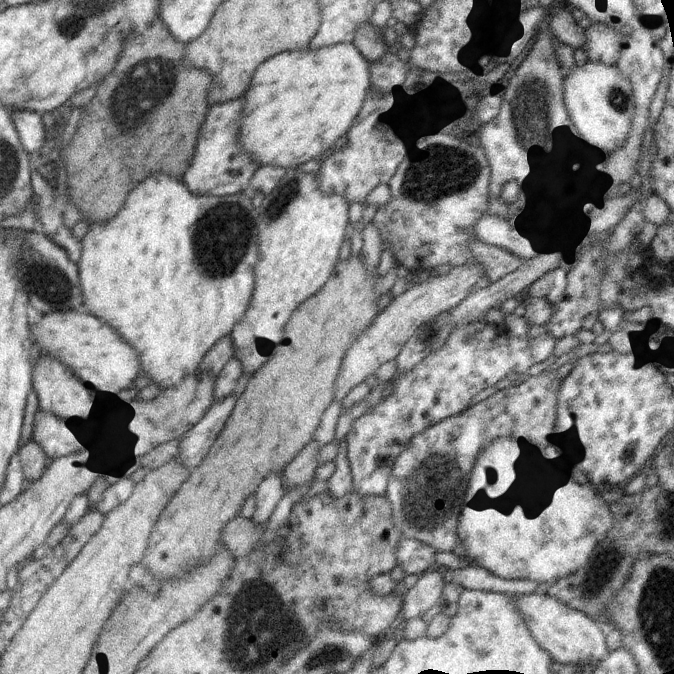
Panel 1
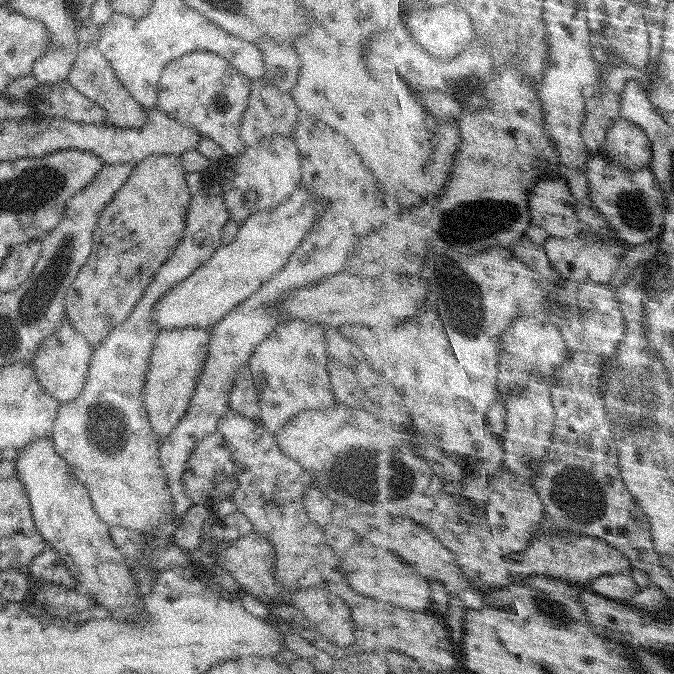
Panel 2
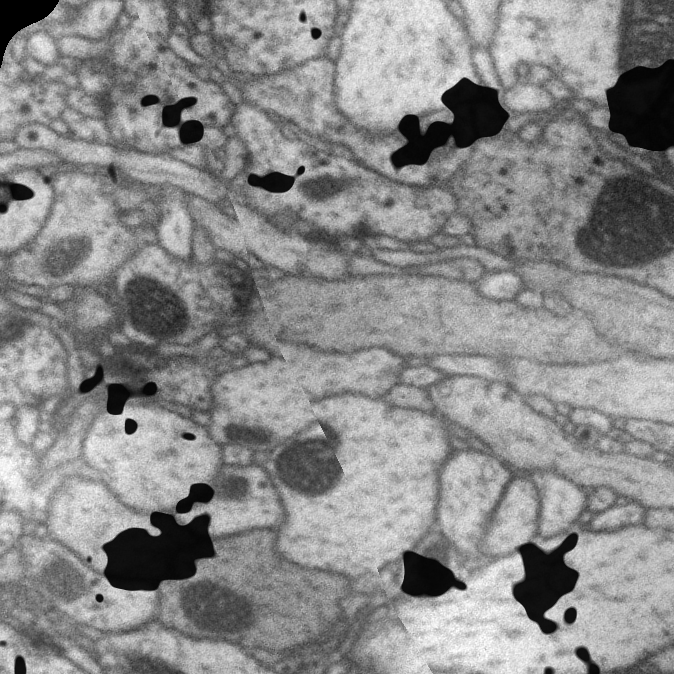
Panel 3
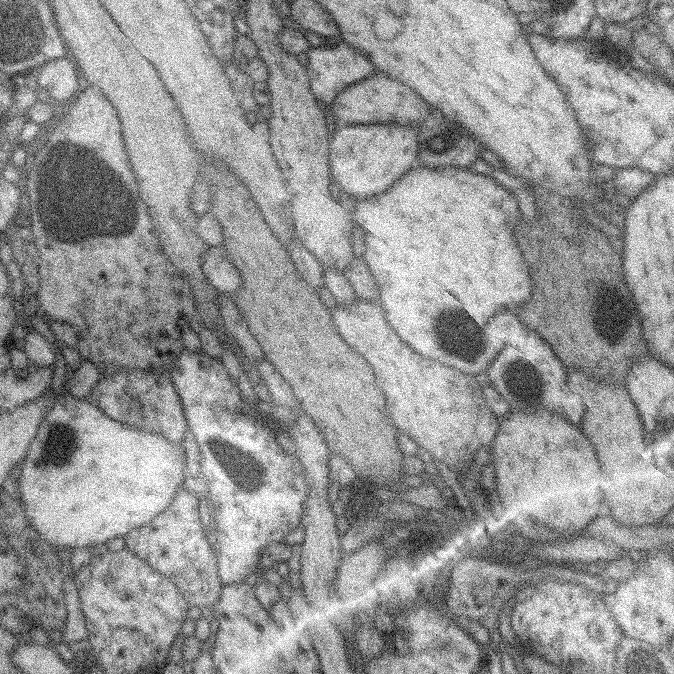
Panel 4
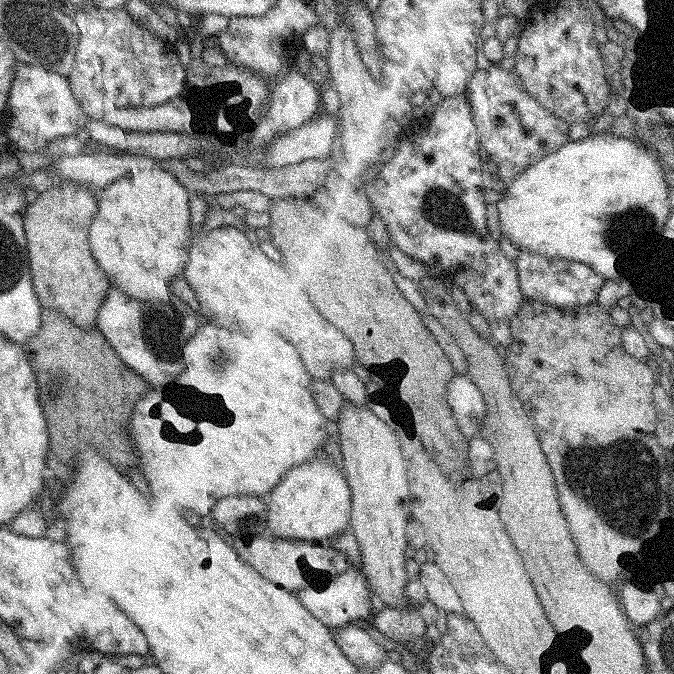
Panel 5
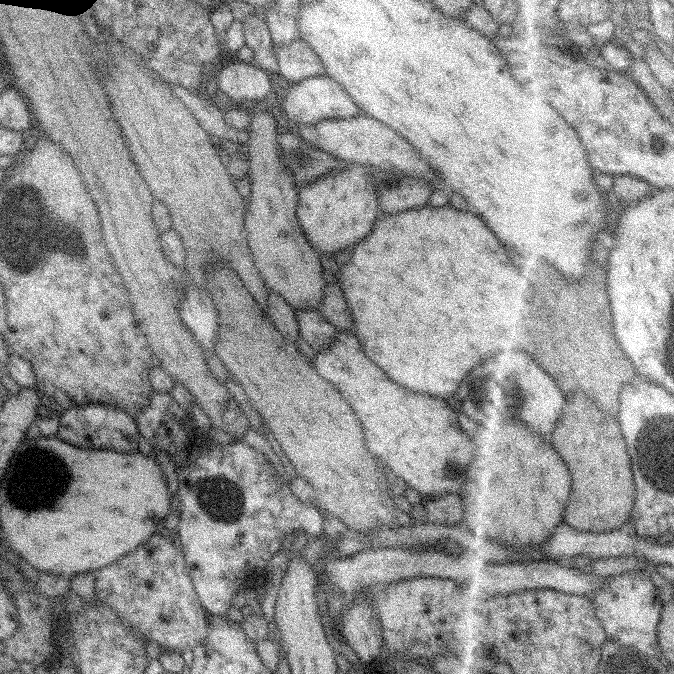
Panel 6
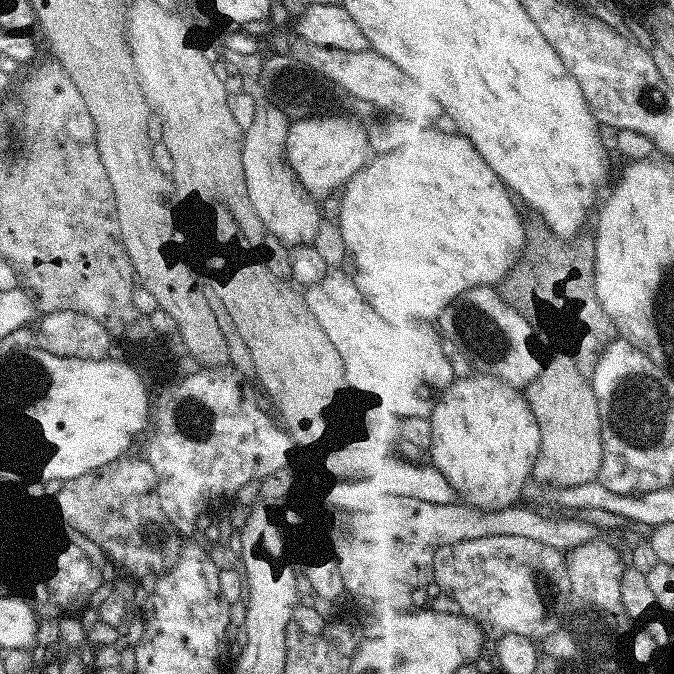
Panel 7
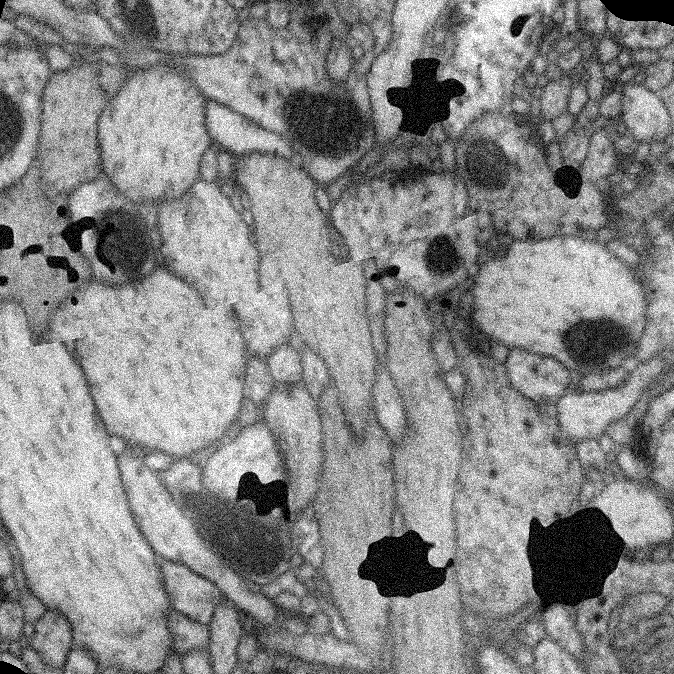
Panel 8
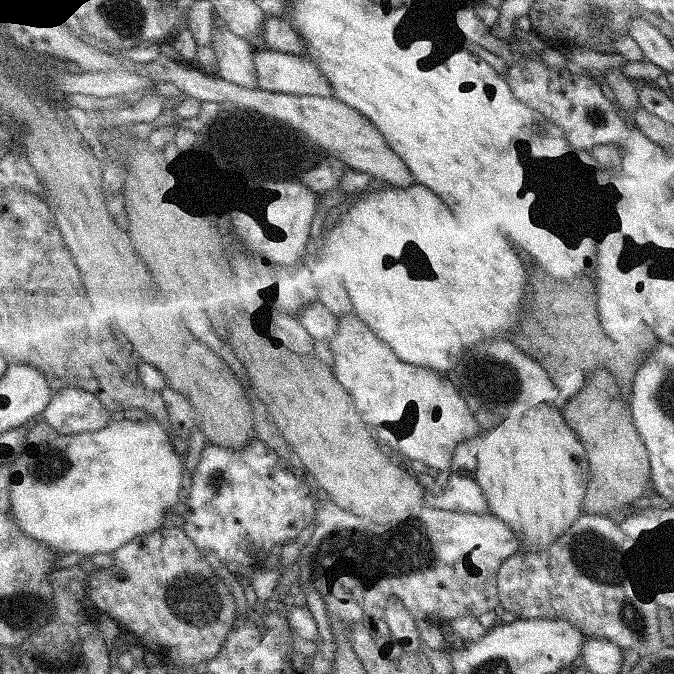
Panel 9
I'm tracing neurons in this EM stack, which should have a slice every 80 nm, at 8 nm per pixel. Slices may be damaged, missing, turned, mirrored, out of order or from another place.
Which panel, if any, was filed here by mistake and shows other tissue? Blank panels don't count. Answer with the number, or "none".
2

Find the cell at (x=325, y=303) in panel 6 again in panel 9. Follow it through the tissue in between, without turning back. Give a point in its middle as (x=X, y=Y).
(x=331, y=288)

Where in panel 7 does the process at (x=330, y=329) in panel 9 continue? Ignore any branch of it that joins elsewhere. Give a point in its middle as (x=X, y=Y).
(x=308, y=268)

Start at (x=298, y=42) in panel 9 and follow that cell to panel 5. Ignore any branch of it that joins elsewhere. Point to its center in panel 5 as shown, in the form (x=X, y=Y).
(x=356, y=644)

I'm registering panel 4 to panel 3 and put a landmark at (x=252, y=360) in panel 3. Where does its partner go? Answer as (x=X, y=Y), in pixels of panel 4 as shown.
(x=408, y=439)

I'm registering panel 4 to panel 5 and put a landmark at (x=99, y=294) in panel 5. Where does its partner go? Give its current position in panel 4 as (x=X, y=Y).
(x=590, y=428)

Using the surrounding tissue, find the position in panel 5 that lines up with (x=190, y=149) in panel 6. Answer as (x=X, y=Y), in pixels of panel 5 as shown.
(x=460, y=559)

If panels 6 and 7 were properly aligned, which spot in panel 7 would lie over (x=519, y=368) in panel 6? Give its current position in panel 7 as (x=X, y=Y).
(x=502, y=311)

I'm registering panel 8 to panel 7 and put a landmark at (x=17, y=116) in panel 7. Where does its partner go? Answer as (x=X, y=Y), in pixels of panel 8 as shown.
(x=525, y=598)

